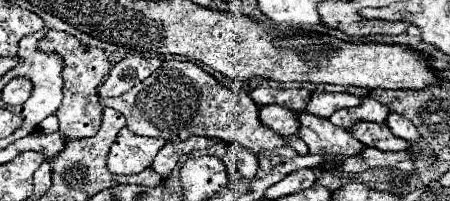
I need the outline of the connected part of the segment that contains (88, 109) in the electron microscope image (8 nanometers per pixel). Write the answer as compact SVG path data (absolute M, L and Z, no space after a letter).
M48 31L40 39L40 51L56 53L64 61L64 71L62 71L64 99L62 99L62 107L56 111L56 117L60 121L60 129L58 129L60 135L64 137L64 141L74 141L74 139L96 135L102 125L102 111L104 111L104 107L100 105L98 87L110 71L110 63L104 51L96 47L88 47L80 43L74 35L68 35L62 31Z

